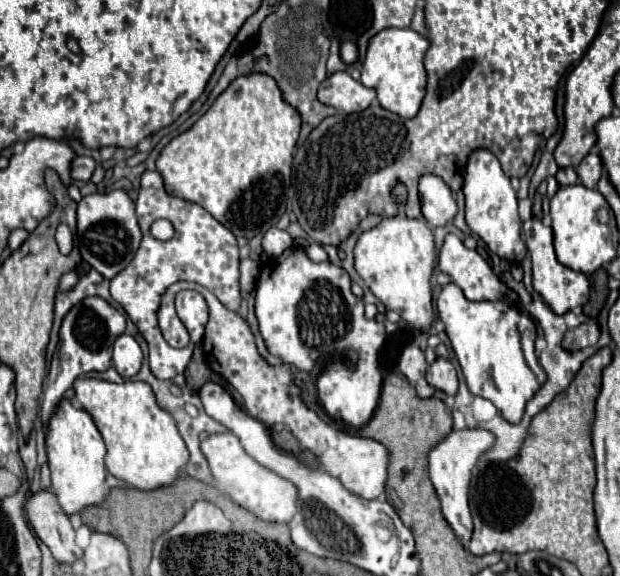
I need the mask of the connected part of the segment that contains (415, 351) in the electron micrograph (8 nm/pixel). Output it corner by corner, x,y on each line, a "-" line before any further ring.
408,344
400,356
400,364
398,364
398,372
402,376
408,378
408,382
416,384
420,378
424,378
426,374
426,368
428,368
428,362
424,358
424,352
414,346
414,344

